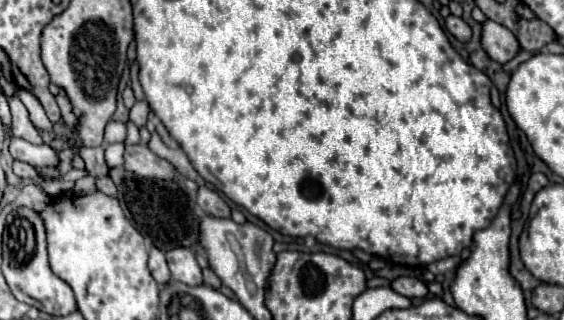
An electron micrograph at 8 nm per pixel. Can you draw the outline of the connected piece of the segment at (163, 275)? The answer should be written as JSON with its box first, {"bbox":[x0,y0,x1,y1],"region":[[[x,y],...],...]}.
{"bbox":[148,248,170,284],"region":[[[152,248],[148,266],[150,266],[150,272],[152,272],[152,276],[154,276],[154,280],[156,280],[158,284],[170,282],[170,270],[168,270],[168,266],[166,266],[166,258],[164,258],[164,254],[162,254],[158,248]]]}

